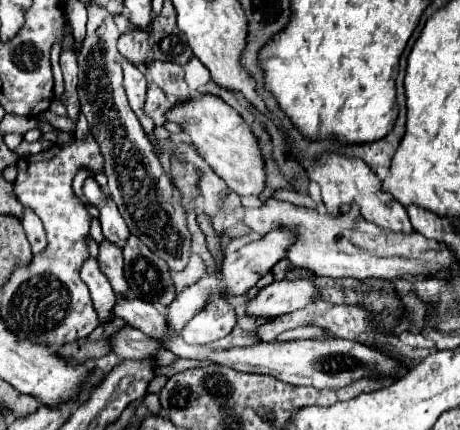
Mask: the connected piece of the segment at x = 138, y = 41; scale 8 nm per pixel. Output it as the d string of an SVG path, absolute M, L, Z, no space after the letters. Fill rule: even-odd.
M133 29L131 33L121 35L117 47L119 53L139 69L143 69L149 61L149 33Z

